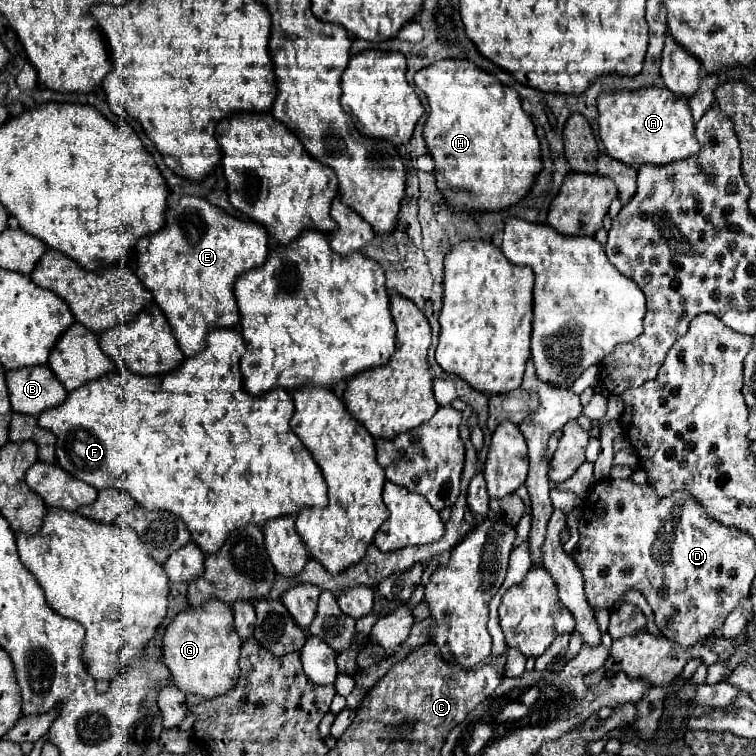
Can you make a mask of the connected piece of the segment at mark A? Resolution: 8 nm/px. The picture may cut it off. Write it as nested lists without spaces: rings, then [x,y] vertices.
[[[644,88],[638,92],[608,92],[598,96],[600,140],[606,152],[626,166],[640,168],[644,164],[664,166],[676,160],[696,156],[700,144],[694,136],[694,122],[686,98],[674,98],[666,88]]]

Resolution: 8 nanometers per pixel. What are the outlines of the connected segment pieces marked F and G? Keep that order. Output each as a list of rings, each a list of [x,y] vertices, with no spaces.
[[[232,328],[212,330],[208,334],[208,346],[204,348],[204,352],[194,356],[194,358],[186,358],[178,370],[174,370],[166,376],[150,378],[150,376],[140,376],[140,374],[122,370],[116,374],[106,374],[106,376],[92,380],[92,382],[80,386],[78,390],[70,392],[62,406],[50,408],[50,410],[42,412],[42,416],[38,416],[38,424],[46,430],[52,430],[56,436],[56,462],[58,462],[58,466],[64,468],[68,474],[72,474],[74,478],[90,484],[96,490],[104,490],[104,488],[126,490],[126,494],[130,494],[130,498],[134,498],[134,502],[146,510],[166,510],[166,512],[176,514],[186,524],[188,532],[192,534],[194,544],[204,554],[216,554],[222,548],[222,542],[226,542],[226,538],[228,538],[226,534],[230,534],[242,526],[256,524],[262,528],[268,520],[298,514],[302,508],[324,508],[328,504],[326,482],[320,476],[318,464],[314,462],[312,454],[308,454],[306,446],[300,442],[300,438],[290,428],[290,418],[294,414],[292,394],[288,394],[286,390],[272,390],[272,392],[264,394],[262,398],[250,396],[244,390],[242,376],[240,376],[240,358],[242,358],[244,348],[246,348],[246,342],[244,342],[240,332],[236,332]]]
[[[208,600],[202,608],[188,608],[170,622],[164,632],[162,650],[174,686],[186,694],[216,698],[232,690],[240,678],[240,646],[242,640],[234,630],[232,608],[220,600]]]

